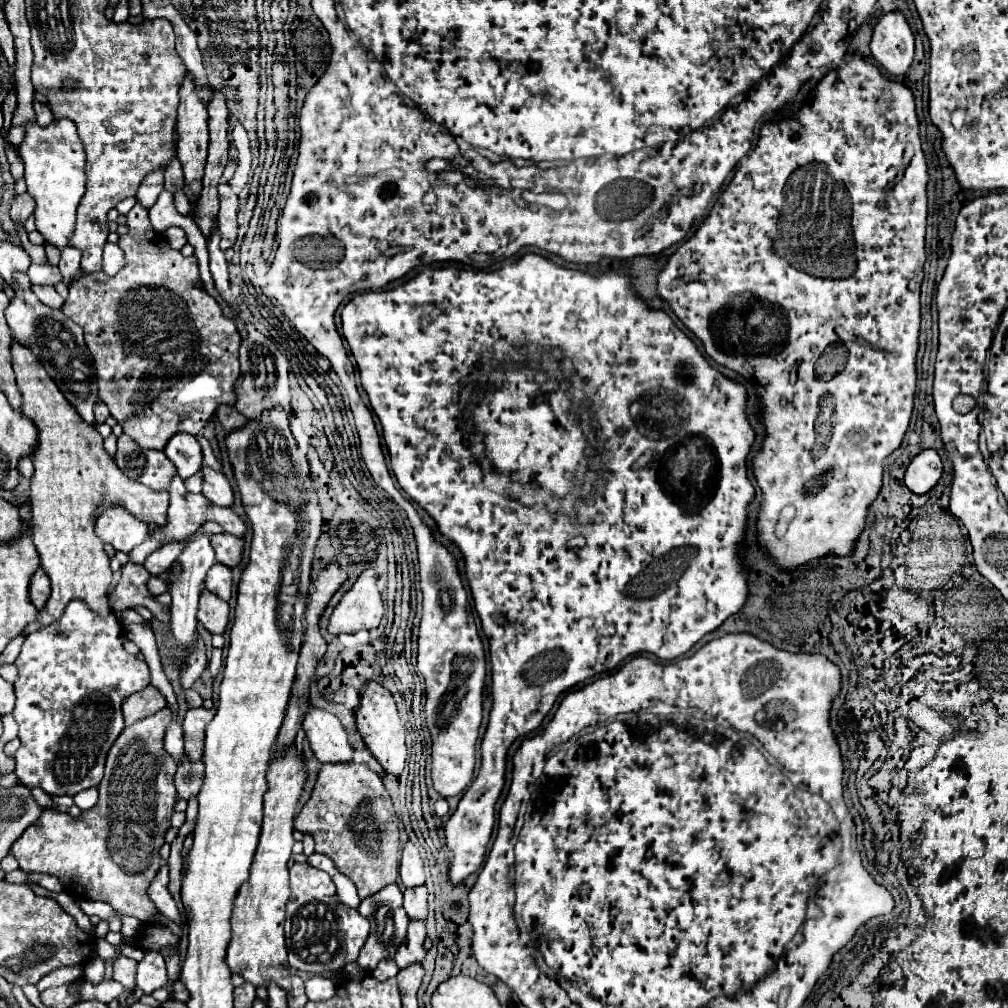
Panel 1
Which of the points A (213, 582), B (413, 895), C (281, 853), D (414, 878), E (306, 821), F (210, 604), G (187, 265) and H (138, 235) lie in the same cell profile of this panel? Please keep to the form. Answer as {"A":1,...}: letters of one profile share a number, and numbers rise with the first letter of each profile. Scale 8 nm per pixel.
{"A":1,"B":2,"C":3,"D":4,"E":5,"F":6,"G":7,"H":7}

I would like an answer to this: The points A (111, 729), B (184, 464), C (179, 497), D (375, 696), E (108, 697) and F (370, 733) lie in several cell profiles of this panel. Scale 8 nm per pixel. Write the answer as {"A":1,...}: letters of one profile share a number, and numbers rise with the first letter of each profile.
{"A":1,"B":2,"C":3,"D":4,"E":1,"F":4}

